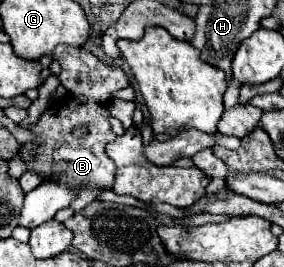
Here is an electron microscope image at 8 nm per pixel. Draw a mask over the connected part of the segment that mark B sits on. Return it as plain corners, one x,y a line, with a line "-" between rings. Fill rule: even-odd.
59,44
53,50
53,58
59,60
61,64
61,74
59,74
60,83
69,92
69,96
63,99
61,104
55,104
55,108
50,107
45,110
39,118
39,124
33,128
35,134
43,136
43,142
39,144
24,144
19,149
19,156
25,162
27,170
37,172
42,180
61,180
64,184
70,185
73,189
77,187
77,198
71,204
73,212
83,210
89,202
93,202
102,190
109,190
115,182
115,164
113,160
105,154
105,146
107,142
111,142
115,138
115,134
111,132
109,126
109,110
107,110
107,102
109,98
121,90
129,86
129,74
121,68
121,66
113,66
107,64
103,60
99,60
97,56
93,56
91,52
87,52
85,48
73,48
73,46
65,46
-
75,126
87,126
87,134
77,138
73,136
73,128

